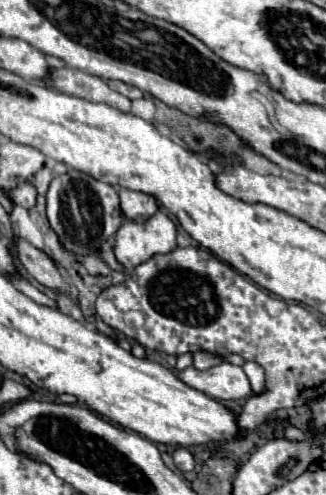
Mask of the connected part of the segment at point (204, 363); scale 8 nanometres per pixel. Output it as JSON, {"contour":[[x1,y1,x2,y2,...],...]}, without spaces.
{"contour":[[196,352,194,354,194,368,196,370,208,370,220,362,222,362,222,358,216,354,208,354,208,352]]}

